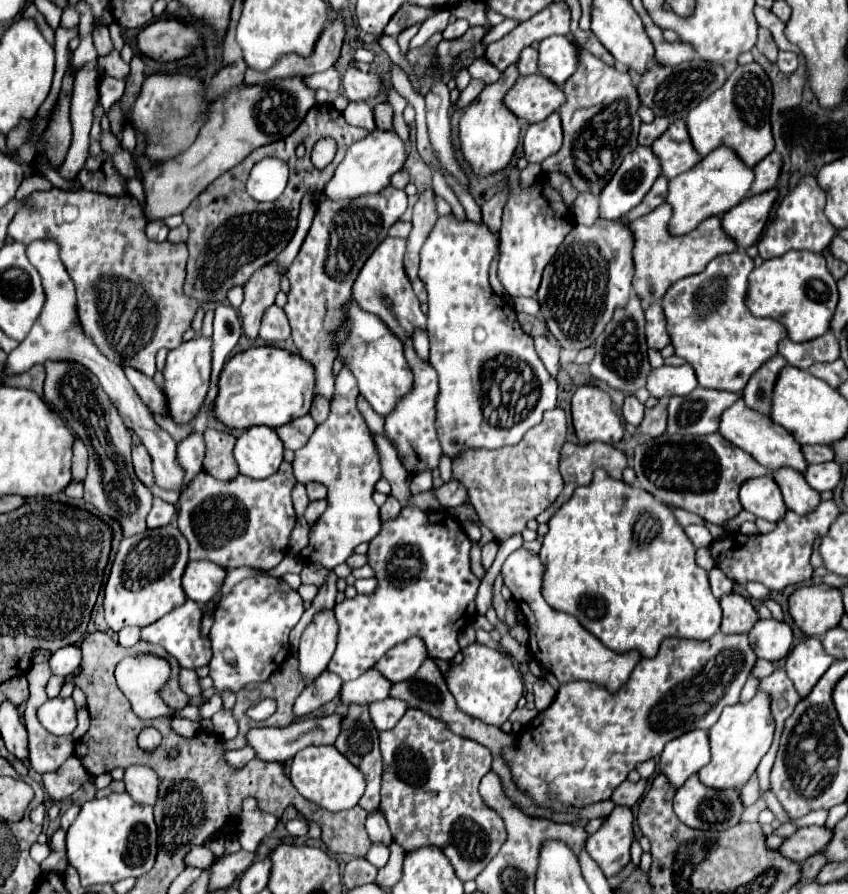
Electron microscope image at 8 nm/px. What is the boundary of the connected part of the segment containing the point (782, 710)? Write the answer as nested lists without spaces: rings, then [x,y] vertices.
[[[778,668],[776,672],[772,672],[768,678],[762,678],[760,682],[760,690],[770,692],[772,694],[772,716],[776,720],[776,742],[774,748],[778,746],[778,736],[780,736],[780,728],[784,726],[784,720],[792,714],[794,706],[800,702],[800,694],[796,692],[792,680],[786,676],[784,668]]]

